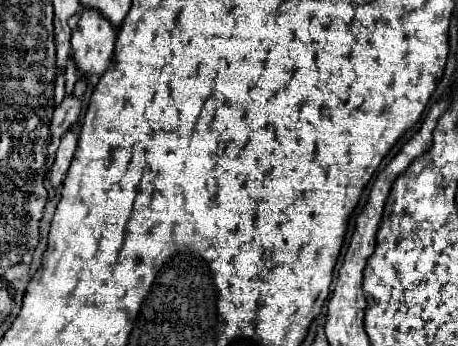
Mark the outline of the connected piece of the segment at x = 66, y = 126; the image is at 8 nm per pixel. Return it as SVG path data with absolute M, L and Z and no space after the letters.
M66 96L64 102L60 106L56 106L54 116L52 116L52 124L50 124L50 146L48 146L48 158L46 158L46 168L52 166L54 162L54 154L58 150L60 138L66 130L70 130L70 126L78 120L80 116L80 100L74 96Z

